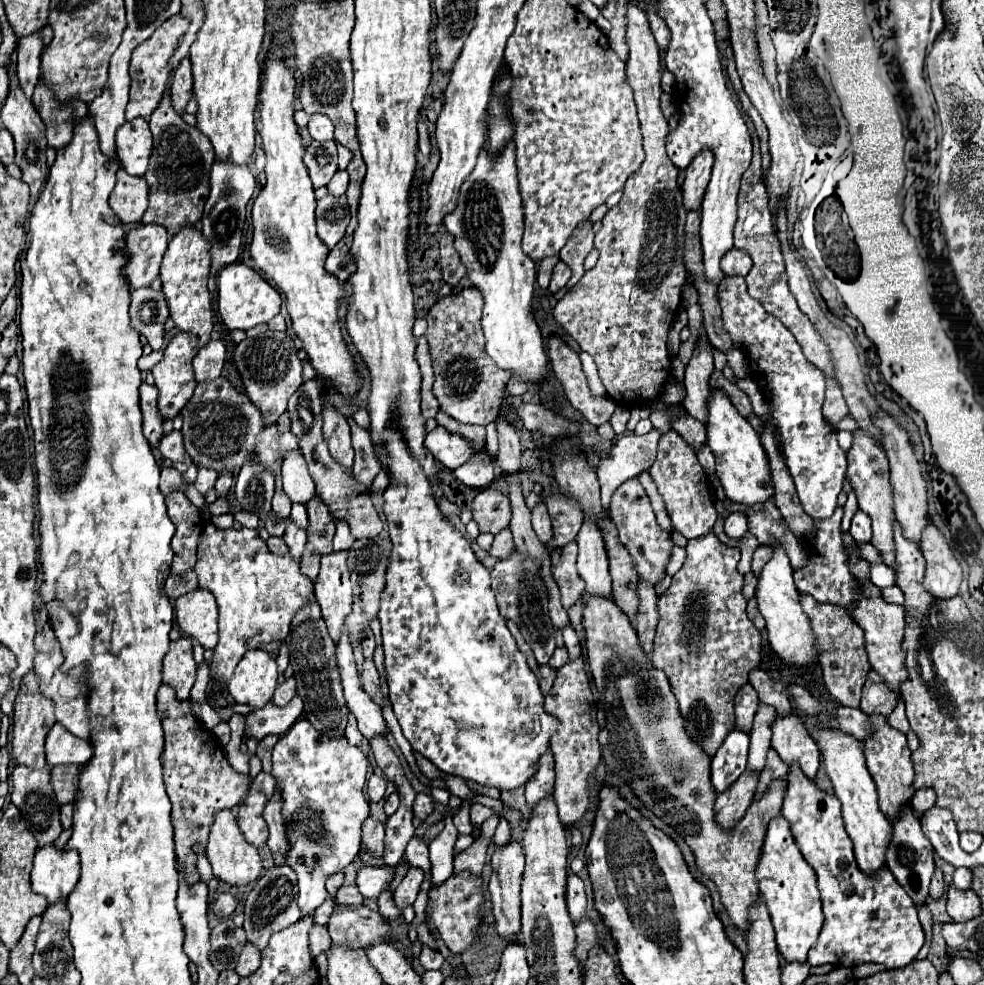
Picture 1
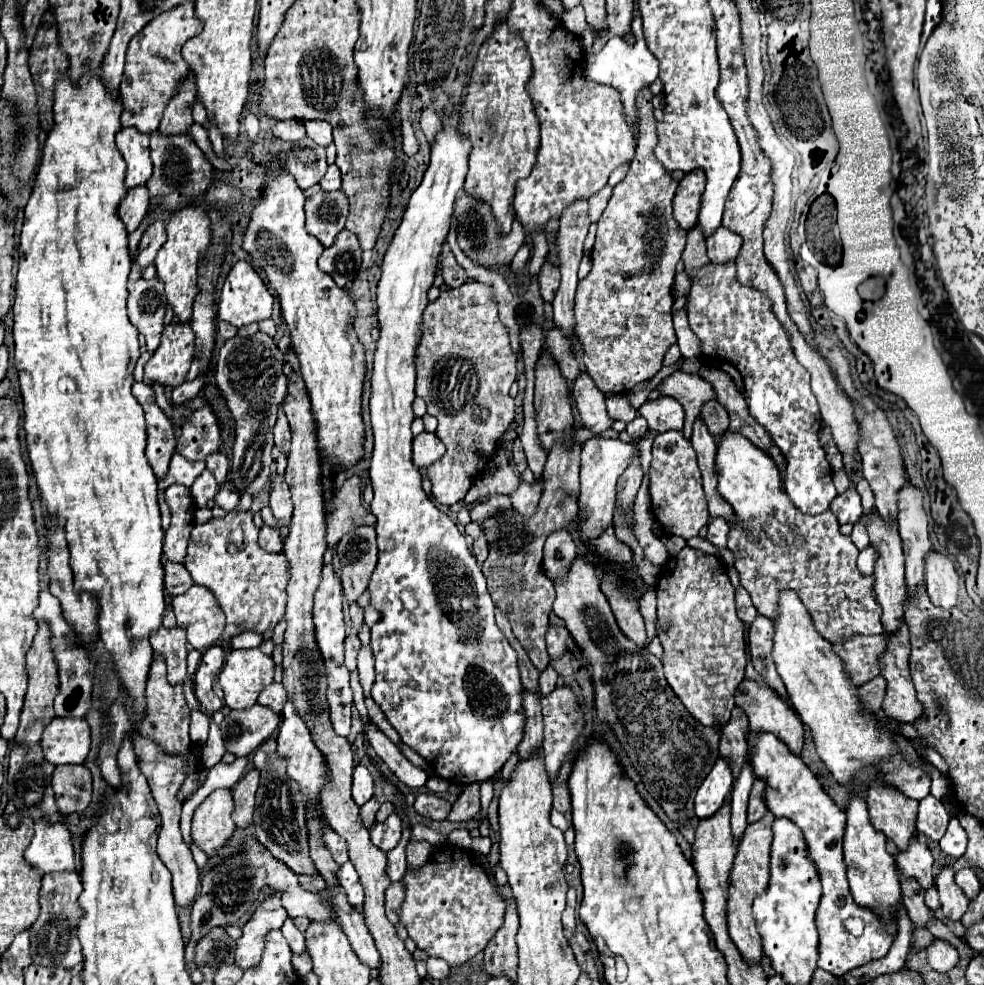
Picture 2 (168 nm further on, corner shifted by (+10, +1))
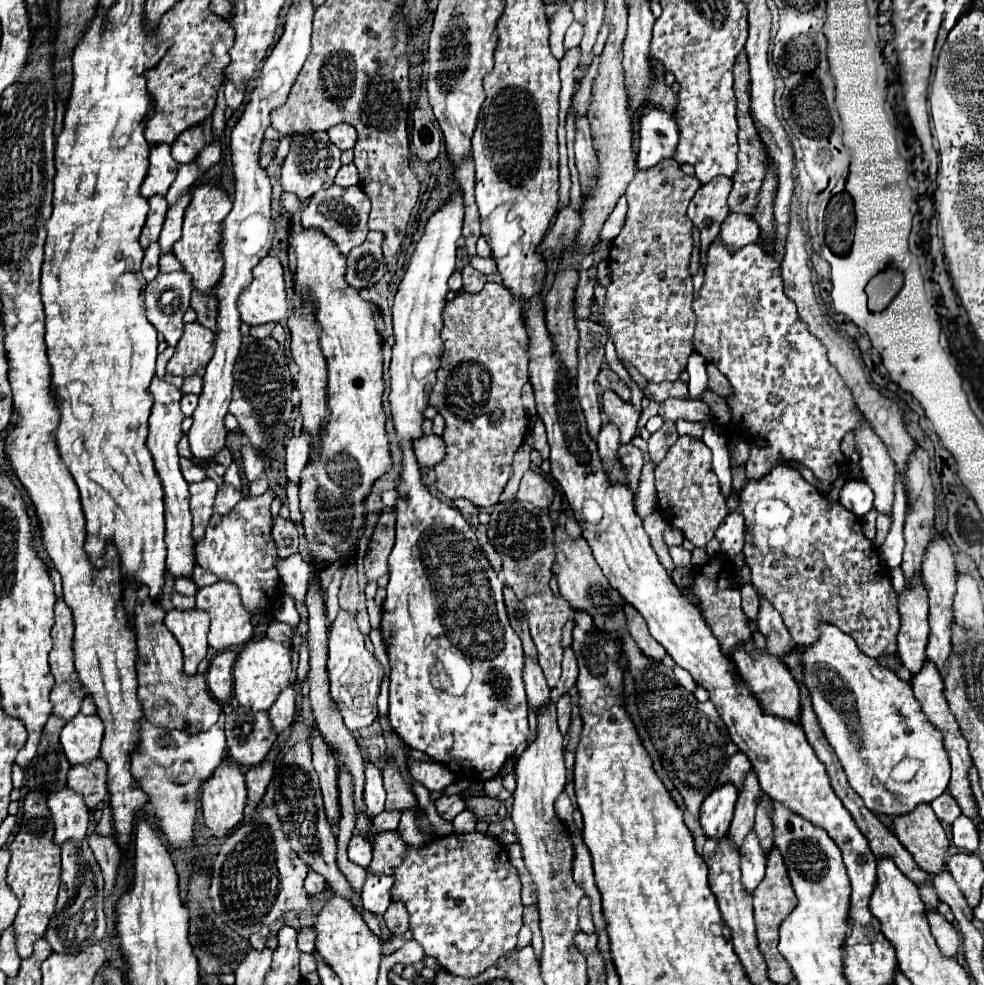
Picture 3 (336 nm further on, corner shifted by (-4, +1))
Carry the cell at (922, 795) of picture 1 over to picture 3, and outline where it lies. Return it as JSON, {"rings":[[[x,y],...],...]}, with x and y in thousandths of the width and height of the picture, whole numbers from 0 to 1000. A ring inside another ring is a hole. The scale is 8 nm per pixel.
{"rings":[[[833,634],[833,648],[825,656],[817,658],[817,692],[825,705],[827,723],[833,731],[837,747],[846,755],[852,772],[858,778],[864,798],[874,806],[880,818],[890,826],[915,828],[927,824],[933,816],[945,816],[957,804],[961,804],[965,794],[965,772],[959,759],[959,751],[949,735],[937,725],[935,713],[929,709],[925,692],[915,690],[907,680],[902,680],[902,688],[888,688],[888,678],[894,676],[892,670],[874,662],[866,646],[858,644],[846,634]],[[917,770],[935,772],[935,780],[925,794],[911,794],[904,790],[904,782]]]}

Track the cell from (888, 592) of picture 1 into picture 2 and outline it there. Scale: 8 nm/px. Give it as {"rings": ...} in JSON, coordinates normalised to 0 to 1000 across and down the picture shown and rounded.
{"rings":[[[736,437],[732,443],[728,443],[728,483],[730,483],[730,499],[734,502],[736,508],[746,516],[750,524],[748,536],[742,538],[740,542],[740,556],[746,560],[746,575],[748,579],[752,577],[752,591],[760,599],[768,619],[785,627],[789,625],[789,609],[791,601],[795,597],[805,597],[809,599],[811,607],[819,615],[829,640],[841,650],[841,652],[852,652],[864,644],[896,644],[896,631],[894,623],[896,617],[890,611],[888,603],[888,585],[876,585],[870,577],[870,566],[872,566],[872,556],[868,550],[854,542],[854,534],[850,524],[841,518],[831,524],[821,524],[811,520],[807,512],[803,512],[799,499],[793,495],[793,481],[787,471],[787,467],[776,461],[772,455],[762,451],[758,443],[750,443],[750,439]]]}

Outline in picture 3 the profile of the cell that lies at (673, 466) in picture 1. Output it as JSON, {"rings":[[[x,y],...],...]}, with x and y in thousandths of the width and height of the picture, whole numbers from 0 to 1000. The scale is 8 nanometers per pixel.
{"rings":[[[691,443],[667,473],[667,499],[677,530],[691,536],[705,554],[715,556],[740,522],[730,485],[724,479],[724,459],[715,449],[701,443]]]}

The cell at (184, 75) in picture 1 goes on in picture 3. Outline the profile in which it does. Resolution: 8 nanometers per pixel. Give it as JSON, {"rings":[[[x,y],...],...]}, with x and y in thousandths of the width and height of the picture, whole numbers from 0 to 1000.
{"rings":[[[211,120],[205,126],[181,138],[181,142],[175,146],[175,160],[181,166],[193,166],[201,160],[205,150],[215,144],[217,144],[217,134],[215,134],[215,122]]]}

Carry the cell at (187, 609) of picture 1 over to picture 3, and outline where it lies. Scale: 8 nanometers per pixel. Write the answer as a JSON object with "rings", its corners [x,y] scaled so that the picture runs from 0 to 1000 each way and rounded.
{"rings":[[[226,589],[226,591],[220,591],[215,595],[203,597],[201,603],[199,603],[199,617],[211,621],[213,627],[215,627],[213,642],[211,642],[211,654],[213,654],[213,658],[226,662],[226,660],[234,660],[238,656],[244,656],[244,654],[250,654],[250,652],[256,650],[256,646],[258,646],[256,625],[246,615],[244,601],[242,601],[240,593]]]}

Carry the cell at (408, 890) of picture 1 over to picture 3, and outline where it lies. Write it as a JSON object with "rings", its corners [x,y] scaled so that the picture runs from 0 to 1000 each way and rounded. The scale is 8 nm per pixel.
{"rings":[[[398,916],[388,932],[400,950],[407,950],[415,944],[415,926],[409,916]]]}

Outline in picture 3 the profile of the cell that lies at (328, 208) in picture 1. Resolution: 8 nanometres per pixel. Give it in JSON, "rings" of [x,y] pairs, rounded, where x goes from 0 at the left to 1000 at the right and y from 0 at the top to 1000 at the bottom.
{"rings":[[[335,189],[333,193],[325,193],[315,201],[313,209],[307,215],[307,229],[329,236],[352,260],[360,250],[372,244],[374,217],[376,217],[376,201],[366,189],[356,189],[356,191]]]}

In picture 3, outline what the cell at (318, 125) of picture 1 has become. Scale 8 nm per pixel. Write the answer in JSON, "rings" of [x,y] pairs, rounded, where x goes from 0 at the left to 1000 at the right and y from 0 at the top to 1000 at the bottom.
{"rings":[[[341,126],[333,132],[335,142],[346,150],[346,152],[354,152],[360,150],[362,146],[362,132],[356,126]]]}

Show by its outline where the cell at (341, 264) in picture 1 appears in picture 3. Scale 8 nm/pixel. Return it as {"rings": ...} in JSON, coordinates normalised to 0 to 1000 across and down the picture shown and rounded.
{"rings":[[[374,236],[370,248],[358,252],[354,258],[354,276],[352,286],[358,292],[372,292],[374,288],[382,288],[390,280],[390,260],[388,260],[388,238]]]}

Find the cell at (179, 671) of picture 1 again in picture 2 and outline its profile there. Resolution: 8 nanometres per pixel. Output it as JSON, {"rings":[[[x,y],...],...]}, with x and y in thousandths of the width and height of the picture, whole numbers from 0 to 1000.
{"rings":[[[167,636],[159,642],[152,644],[152,654],[157,658],[157,664],[159,666],[167,666],[167,672],[171,676],[171,692],[173,694],[183,694],[189,690],[189,664],[191,664],[191,658],[189,658],[189,640],[187,638],[173,638],[169,640]]]}

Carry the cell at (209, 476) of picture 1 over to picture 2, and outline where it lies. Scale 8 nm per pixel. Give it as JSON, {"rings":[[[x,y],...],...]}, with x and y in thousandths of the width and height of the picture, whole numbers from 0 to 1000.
{"rings":[[[179,459],[173,467],[171,481],[169,481],[169,485],[163,487],[161,495],[163,495],[163,499],[167,499],[167,495],[171,495],[175,491],[185,491],[185,493],[193,495],[197,491],[197,487],[207,479],[207,475],[209,475],[209,469],[193,469]]]}

